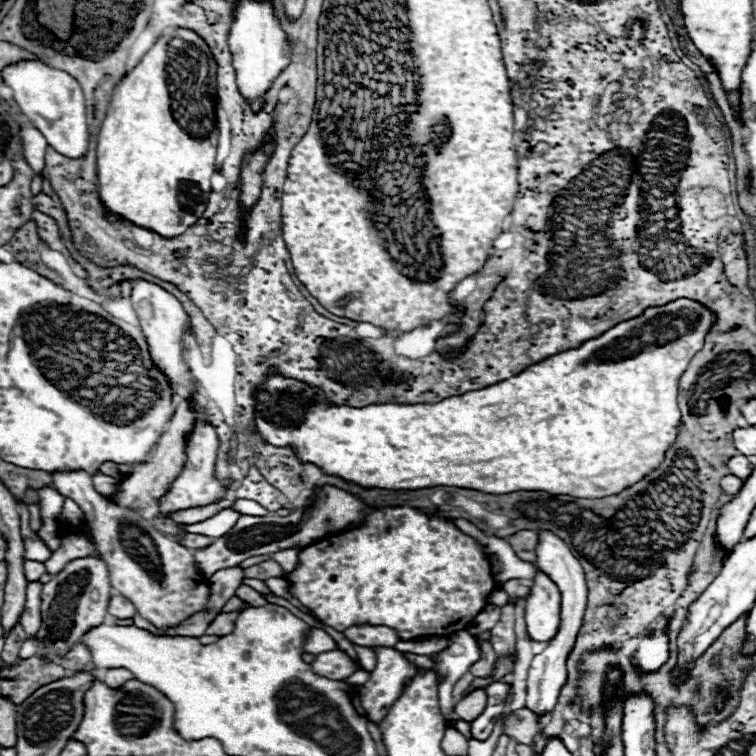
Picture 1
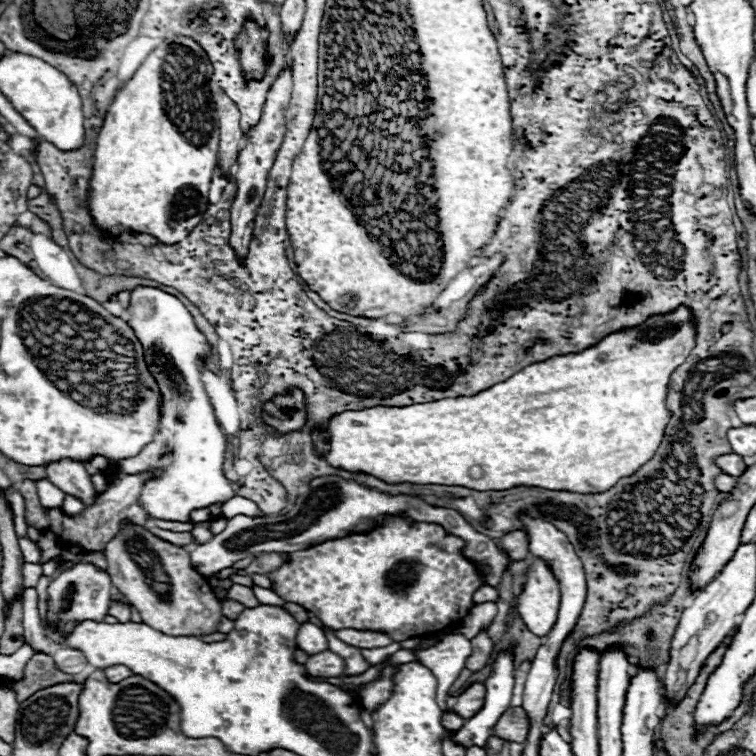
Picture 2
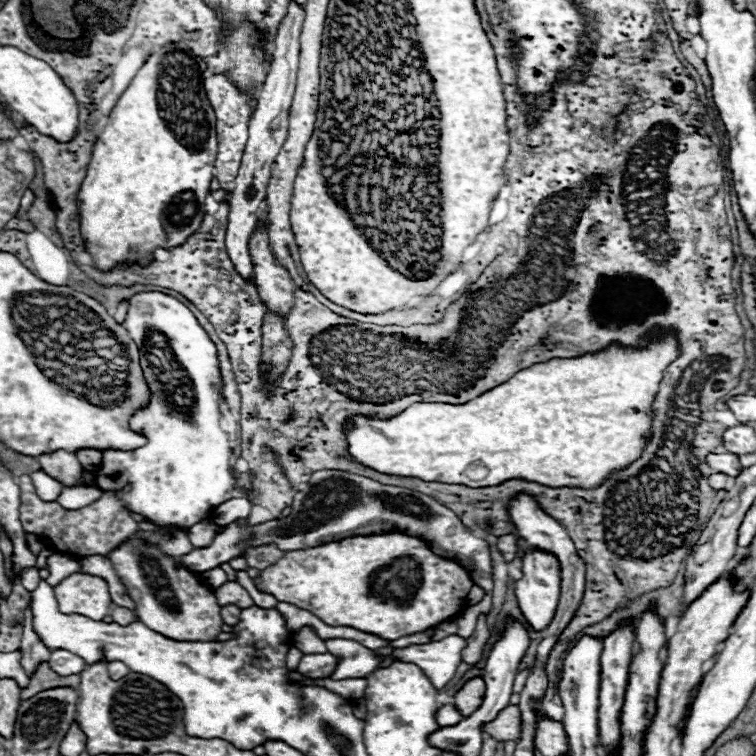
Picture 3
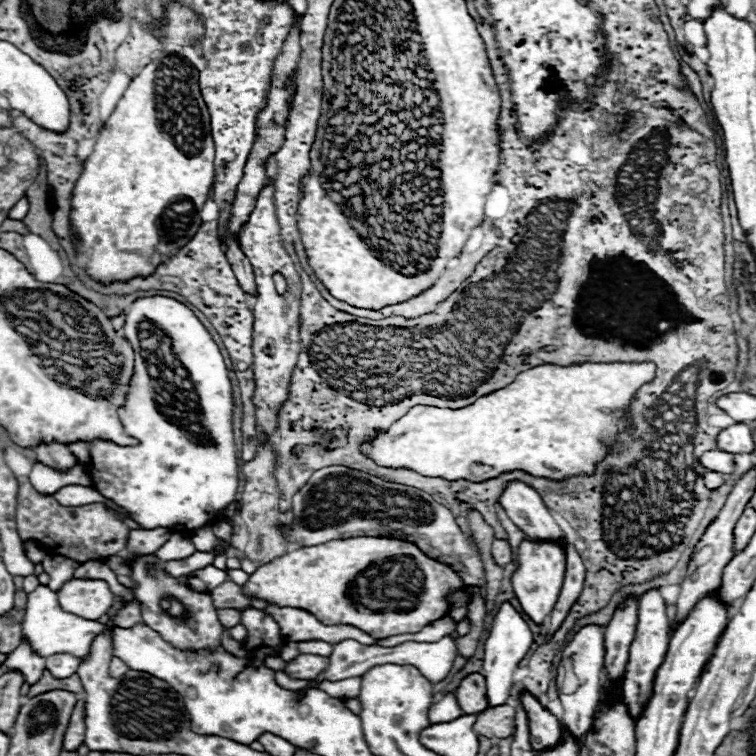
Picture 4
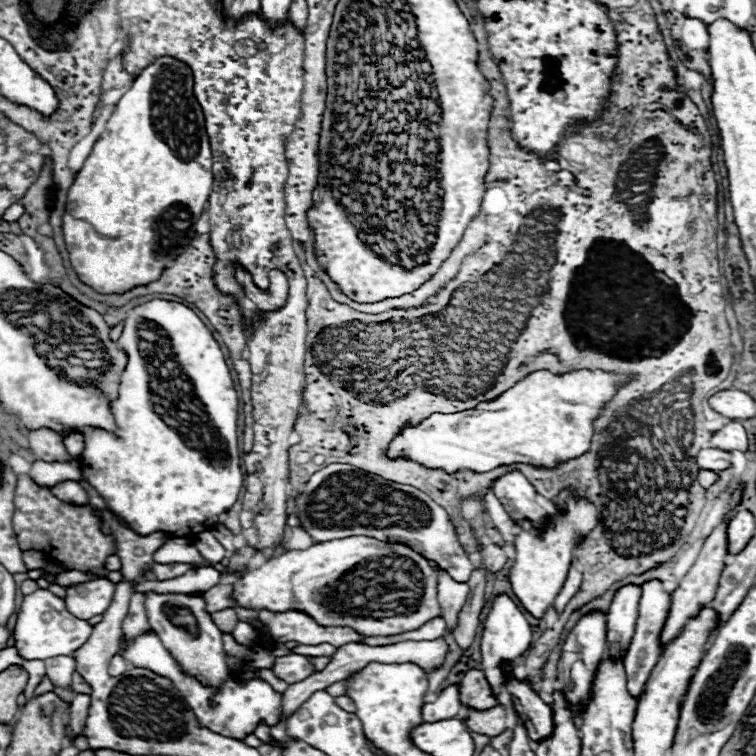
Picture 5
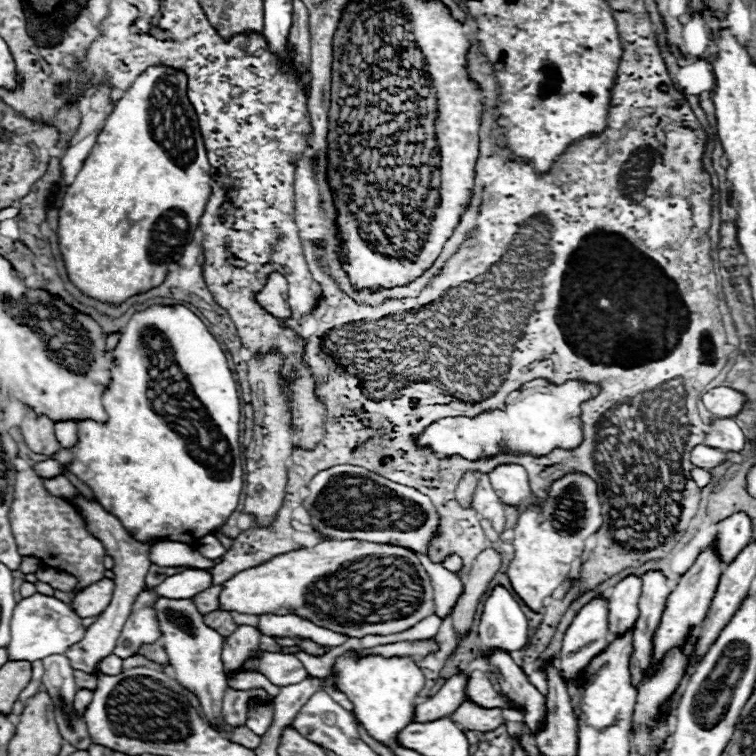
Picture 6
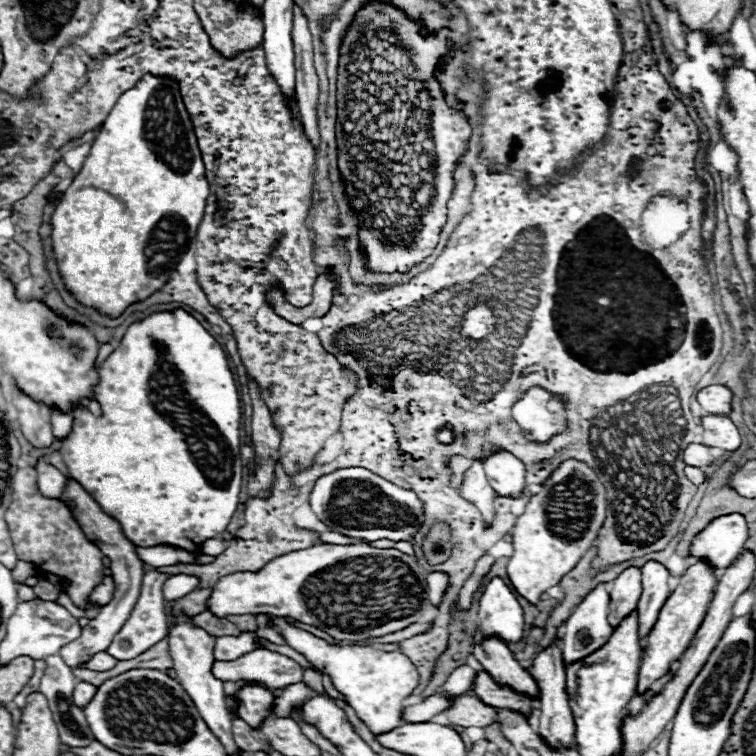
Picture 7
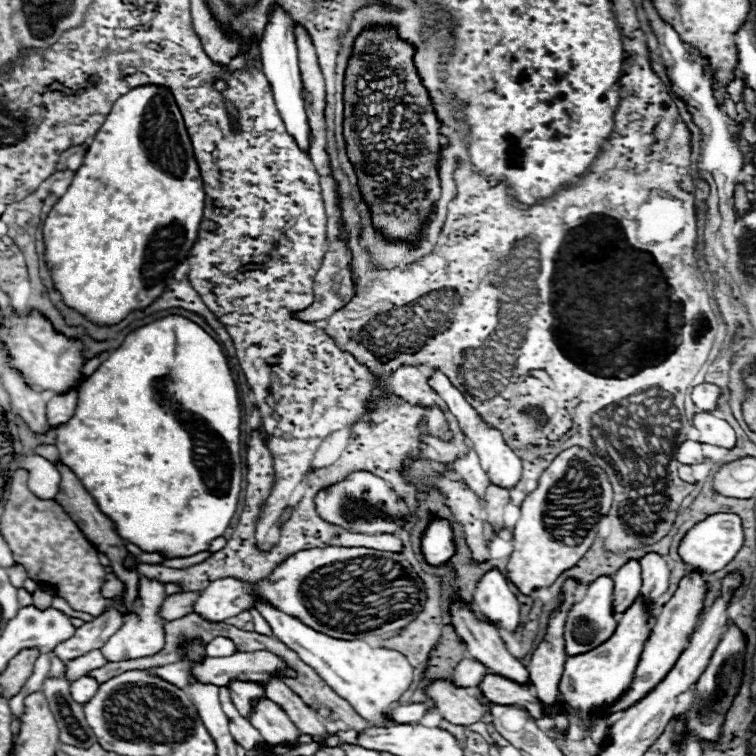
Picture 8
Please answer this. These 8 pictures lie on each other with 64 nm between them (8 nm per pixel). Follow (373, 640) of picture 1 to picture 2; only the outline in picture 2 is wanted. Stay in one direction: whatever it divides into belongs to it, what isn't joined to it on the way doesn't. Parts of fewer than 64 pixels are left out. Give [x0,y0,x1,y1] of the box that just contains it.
[334,628,394,648]

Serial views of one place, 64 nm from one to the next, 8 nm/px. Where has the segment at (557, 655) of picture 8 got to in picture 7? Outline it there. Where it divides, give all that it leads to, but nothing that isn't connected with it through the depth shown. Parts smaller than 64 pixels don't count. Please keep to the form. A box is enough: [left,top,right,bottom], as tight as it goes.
[530,644,574,750]

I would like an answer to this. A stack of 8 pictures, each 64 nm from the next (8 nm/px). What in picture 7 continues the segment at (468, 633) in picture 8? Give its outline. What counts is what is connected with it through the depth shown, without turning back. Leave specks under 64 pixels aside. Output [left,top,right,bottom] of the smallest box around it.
[474,638,538,698]

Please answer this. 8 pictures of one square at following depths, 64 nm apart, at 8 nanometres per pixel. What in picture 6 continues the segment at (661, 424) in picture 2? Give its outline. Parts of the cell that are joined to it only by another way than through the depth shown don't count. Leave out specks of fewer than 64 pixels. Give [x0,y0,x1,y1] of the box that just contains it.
[416,380,600,460]

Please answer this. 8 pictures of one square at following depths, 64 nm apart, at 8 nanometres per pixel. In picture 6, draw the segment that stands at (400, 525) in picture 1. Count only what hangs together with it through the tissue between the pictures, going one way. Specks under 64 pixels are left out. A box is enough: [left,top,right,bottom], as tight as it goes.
[220,540,434,638]

